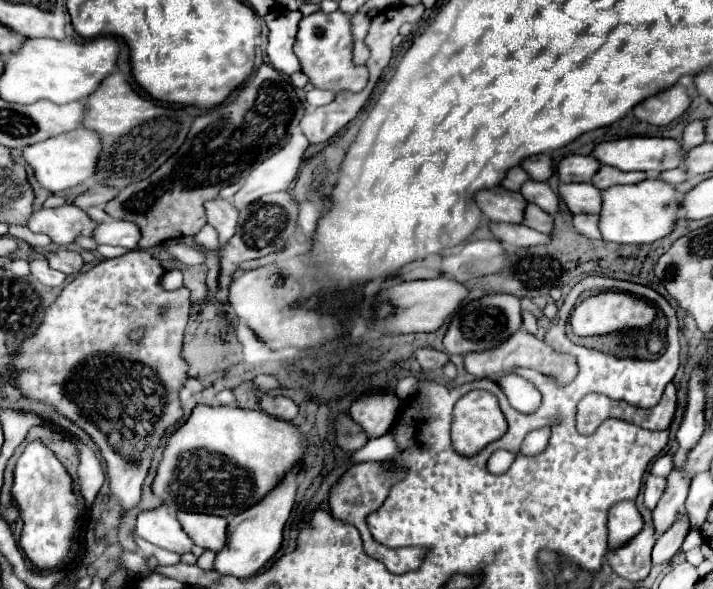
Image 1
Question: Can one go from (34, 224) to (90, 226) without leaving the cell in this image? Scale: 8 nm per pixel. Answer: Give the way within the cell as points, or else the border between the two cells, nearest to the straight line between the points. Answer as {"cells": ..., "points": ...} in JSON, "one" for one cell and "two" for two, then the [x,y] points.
{"cells":"one","points":[[63,218]]}

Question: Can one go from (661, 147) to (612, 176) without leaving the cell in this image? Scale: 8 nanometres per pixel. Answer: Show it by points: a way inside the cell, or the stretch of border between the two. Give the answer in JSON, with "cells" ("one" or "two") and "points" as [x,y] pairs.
{"cells":"two","points":[[603,165],[613,166],[614,168],[619,168],[621,171],[624,172],[644,171],[652,174]]}

